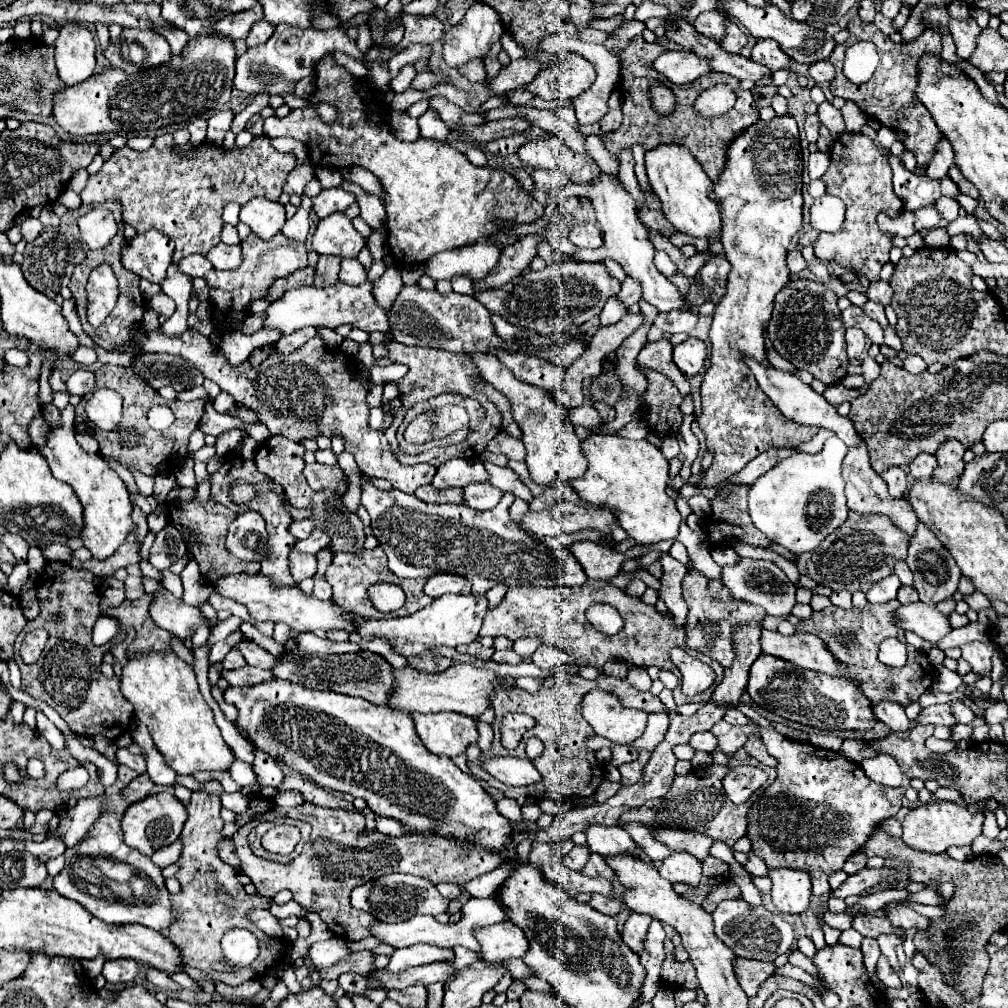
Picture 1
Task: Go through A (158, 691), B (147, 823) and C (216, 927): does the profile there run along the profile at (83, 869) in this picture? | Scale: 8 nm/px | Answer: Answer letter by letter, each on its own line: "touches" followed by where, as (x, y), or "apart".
A: apart
B: touches (129, 845)
C: touches (174, 911)

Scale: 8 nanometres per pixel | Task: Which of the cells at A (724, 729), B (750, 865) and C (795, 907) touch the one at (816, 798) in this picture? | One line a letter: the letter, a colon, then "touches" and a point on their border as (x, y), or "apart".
A: touches (756, 724)
B: touches (760, 858)
C: touches (797, 869)

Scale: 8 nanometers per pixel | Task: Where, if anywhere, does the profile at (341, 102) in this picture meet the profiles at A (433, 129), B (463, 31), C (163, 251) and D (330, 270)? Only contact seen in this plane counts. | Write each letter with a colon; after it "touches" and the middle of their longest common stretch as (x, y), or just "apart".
A: touches (432, 138)
B: apart
C: apart
D: apart

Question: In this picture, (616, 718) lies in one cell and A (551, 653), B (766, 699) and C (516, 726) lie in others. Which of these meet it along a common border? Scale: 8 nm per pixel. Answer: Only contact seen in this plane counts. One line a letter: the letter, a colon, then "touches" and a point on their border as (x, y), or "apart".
A: apart
B: apart
C: apart

